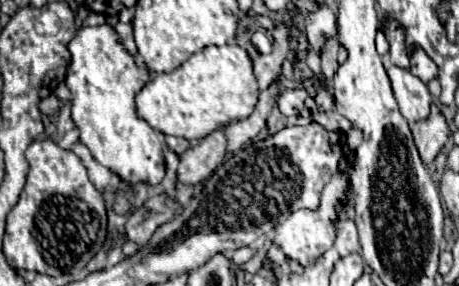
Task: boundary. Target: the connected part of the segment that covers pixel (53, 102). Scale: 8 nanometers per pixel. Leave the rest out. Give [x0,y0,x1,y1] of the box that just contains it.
[39,94,59,116]

